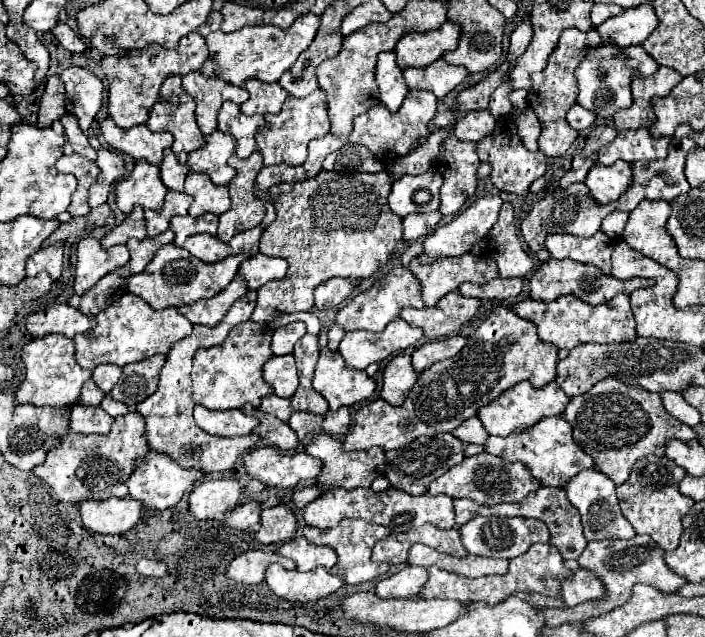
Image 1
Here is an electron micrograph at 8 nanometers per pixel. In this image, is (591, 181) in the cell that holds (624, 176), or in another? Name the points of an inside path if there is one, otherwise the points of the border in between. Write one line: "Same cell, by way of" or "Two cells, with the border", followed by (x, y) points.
Same cell, by way of (607, 182)

